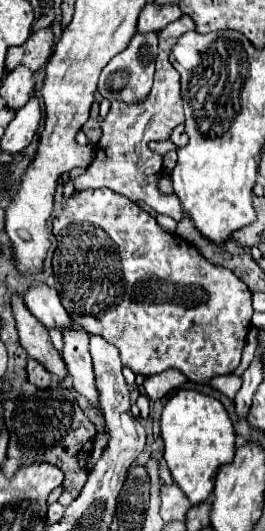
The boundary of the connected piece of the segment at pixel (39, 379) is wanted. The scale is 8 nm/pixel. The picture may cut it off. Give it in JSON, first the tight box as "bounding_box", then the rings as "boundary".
{"bounding_box":[28,360,52,390],"boundary":[[[28,360],[28,382],[32,382],[36,388],[44,390],[52,384],[52,374],[36,360]]]}

